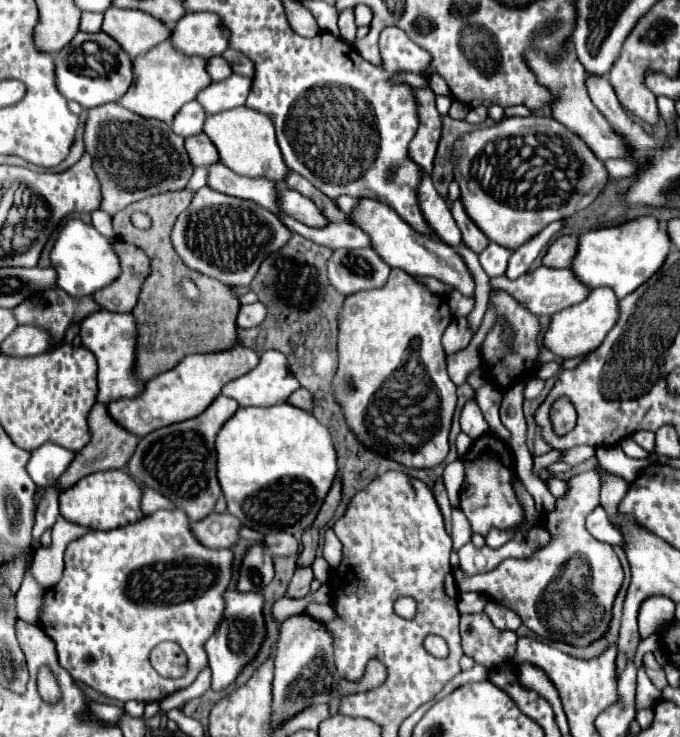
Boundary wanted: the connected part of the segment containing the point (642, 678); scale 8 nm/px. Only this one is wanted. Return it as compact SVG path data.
M641 667L637 673L637 709L647 709L647 707L655 707L661 701L661 691L649 681L649 677L645 675L645 669Z

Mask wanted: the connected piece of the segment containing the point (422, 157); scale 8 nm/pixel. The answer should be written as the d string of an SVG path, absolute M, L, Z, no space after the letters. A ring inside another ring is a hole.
M415 89L417 109L419 109L419 129L409 143L409 159L421 165L427 175L433 171L433 159L437 151L437 143L441 137L441 117L435 109L435 93L427 89Z

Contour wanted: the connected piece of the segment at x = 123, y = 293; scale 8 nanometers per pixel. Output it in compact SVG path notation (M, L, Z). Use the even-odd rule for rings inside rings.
M123 241L115 245L115 251L121 259L121 269L123 269L121 277L113 285L105 287L103 291L97 291L93 297L107 311L131 313L139 299L143 281L151 273L149 257L139 247Z

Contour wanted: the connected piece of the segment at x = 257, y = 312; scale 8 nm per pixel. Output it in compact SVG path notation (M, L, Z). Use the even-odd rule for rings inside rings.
M253 303L253 305L241 305L239 317L237 317L237 325L241 329L249 329L249 327L257 327L263 319L267 317L267 307L263 307L263 303Z

